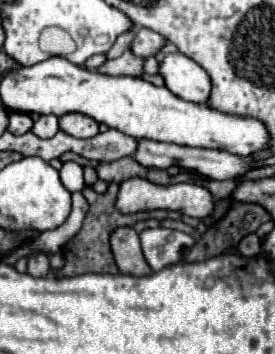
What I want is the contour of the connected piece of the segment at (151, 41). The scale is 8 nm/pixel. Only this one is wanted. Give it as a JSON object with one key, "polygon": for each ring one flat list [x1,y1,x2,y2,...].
{"polygon":[[140,29,134,37,134,41,130,43,130,51,136,57,150,57,150,55,156,55,160,51,164,41,166,39,160,33,154,33,150,29]]}

